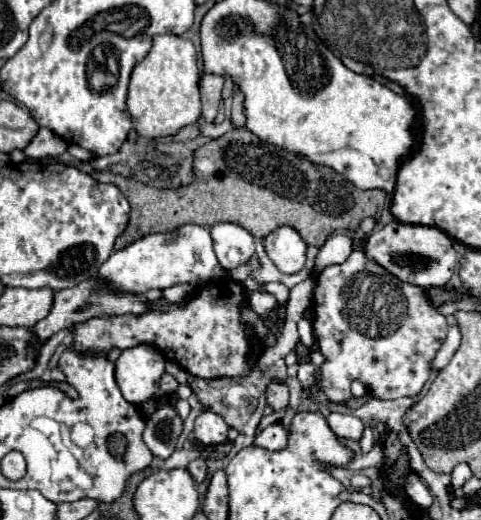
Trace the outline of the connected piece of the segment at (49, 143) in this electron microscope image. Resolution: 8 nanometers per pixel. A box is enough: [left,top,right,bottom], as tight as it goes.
[23,128,67,158]

